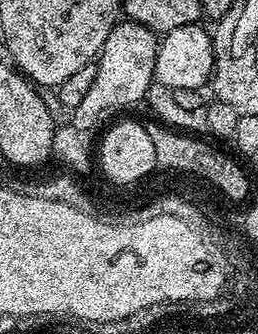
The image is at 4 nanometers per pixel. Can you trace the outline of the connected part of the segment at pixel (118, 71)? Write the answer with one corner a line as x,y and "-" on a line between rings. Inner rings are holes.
128,19
122,20
122,22
116,22
113,29
108,33
108,37
104,41
104,47
101,48
95,63
92,86
88,88
87,95
84,96
79,106
70,112
69,123
79,130
92,132
92,128
100,123
100,116
104,111
127,107
137,102
140,104
146,98
148,89
155,81
154,63
158,43
156,34
152,29
145,28
141,24
135,24

